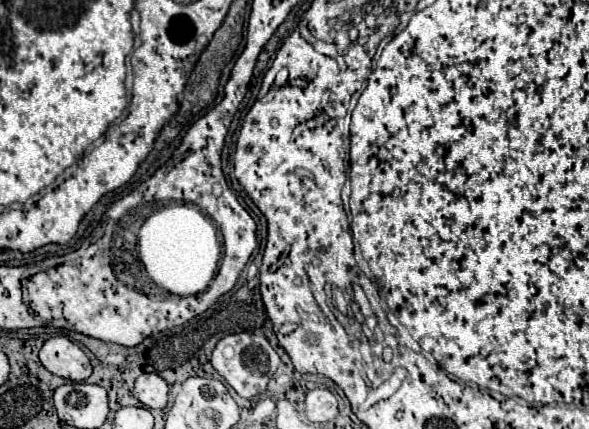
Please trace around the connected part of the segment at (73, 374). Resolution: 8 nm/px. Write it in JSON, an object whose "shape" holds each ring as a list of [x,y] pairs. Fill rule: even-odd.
{"shape":[[[51,337],[39,351],[39,361],[47,371],[71,381],[85,381],[91,375],[89,357],[67,337]]]}

